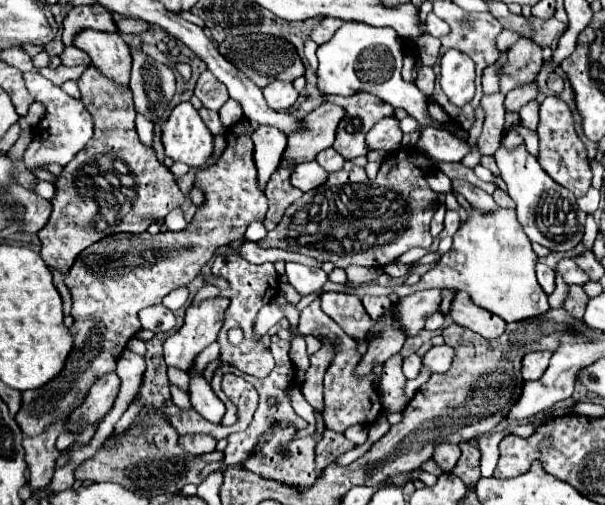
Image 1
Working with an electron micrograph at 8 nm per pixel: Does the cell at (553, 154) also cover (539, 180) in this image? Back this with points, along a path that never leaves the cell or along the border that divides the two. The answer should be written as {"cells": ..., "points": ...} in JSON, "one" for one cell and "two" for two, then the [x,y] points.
{"cells":"two","points":[[537,157],[540,166],[546,171],[546,174],[554,182],[558,182],[560,186],[570,190],[578,198]]}

